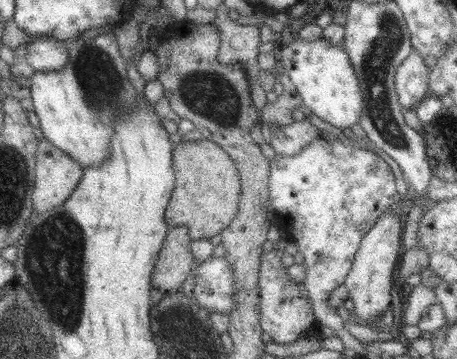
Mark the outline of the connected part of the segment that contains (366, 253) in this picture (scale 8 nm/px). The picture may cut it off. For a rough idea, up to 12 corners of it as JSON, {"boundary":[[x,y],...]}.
{"boundary":[[386,208],[363,235],[342,284],[362,324],[388,314],[402,251]]}

